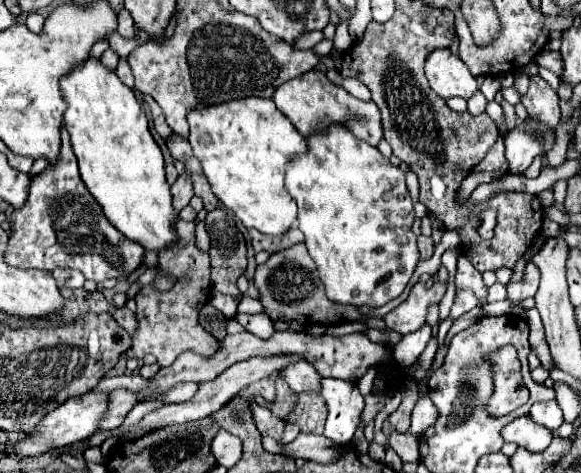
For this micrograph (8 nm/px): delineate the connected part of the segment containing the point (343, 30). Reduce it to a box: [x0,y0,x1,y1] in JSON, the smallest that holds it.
[333,19,351,51]

